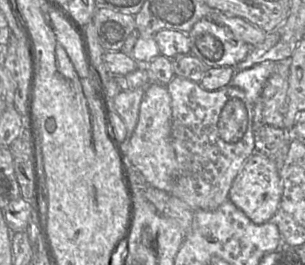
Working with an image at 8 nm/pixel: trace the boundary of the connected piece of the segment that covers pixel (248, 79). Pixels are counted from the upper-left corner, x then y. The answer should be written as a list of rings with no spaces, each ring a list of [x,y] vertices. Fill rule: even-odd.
[[[265,61],[249,69],[236,71],[229,86],[243,90],[251,101],[256,101],[262,95],[275,65],[275,61]]]

